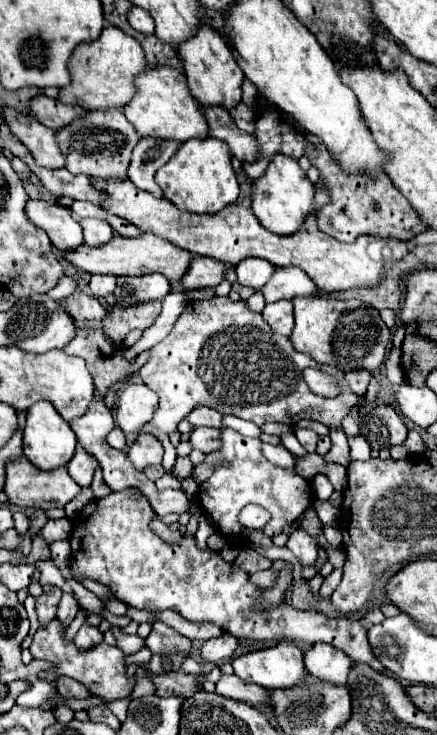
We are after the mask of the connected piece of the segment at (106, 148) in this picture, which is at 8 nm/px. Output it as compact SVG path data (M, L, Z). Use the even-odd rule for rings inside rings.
M89 110L85 116L75 118L71 124L57 130L57 146L65 156L65 168L71 174L87 174L99 178L125 178L129 168L129 156L141 136L129 124L123 110Z

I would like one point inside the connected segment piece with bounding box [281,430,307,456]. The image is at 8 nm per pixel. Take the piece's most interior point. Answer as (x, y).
(289, 442)

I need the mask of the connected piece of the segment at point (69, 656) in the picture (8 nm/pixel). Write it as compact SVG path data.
M51 620L47 626L41 626L35 636L33 642L29 646L29 652L35 660L45 660L45 662L53 662L57 668L49 670L49 672L39 672L37 678L45 680L49 684L57 682L57 676L67 676L73 678L77 682L81 682L91 694L99 696L105 704L113 702L113 700L121 700L121 698L129 698L133 688L135 688L135 674L129 676L127 674L127 664L125 664L125 654L121 652L119 646L109 646L105 642L97 644L95 648L89 650L81 650L77 648L73 642L65 642L65 630L67 626L61 624L59 620Z

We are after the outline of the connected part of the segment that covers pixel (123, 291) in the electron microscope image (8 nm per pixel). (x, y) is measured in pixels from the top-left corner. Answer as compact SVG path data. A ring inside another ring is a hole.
M161 274L121 276L117 280L115 298L119 304L139 304L149 300L163 300L169 292L169 280L165 280Z

